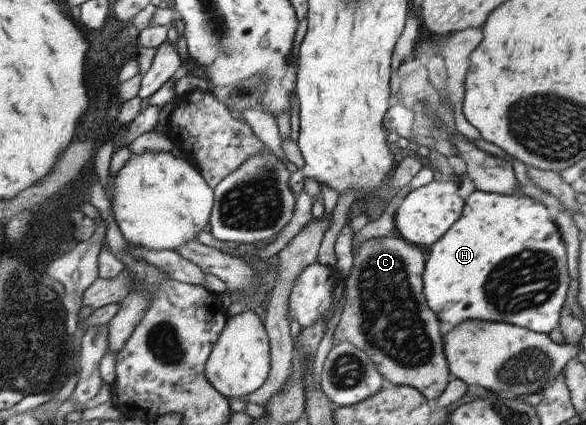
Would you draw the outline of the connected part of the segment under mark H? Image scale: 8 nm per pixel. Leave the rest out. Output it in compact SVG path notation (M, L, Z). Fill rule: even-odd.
M475 189L463 199L458 219L430 245L421 280L426 303L439 321L451 326L466 320L508 322L536 333L548 334L558 326L566 297L569 282L566 250L556 222L538 199Z

